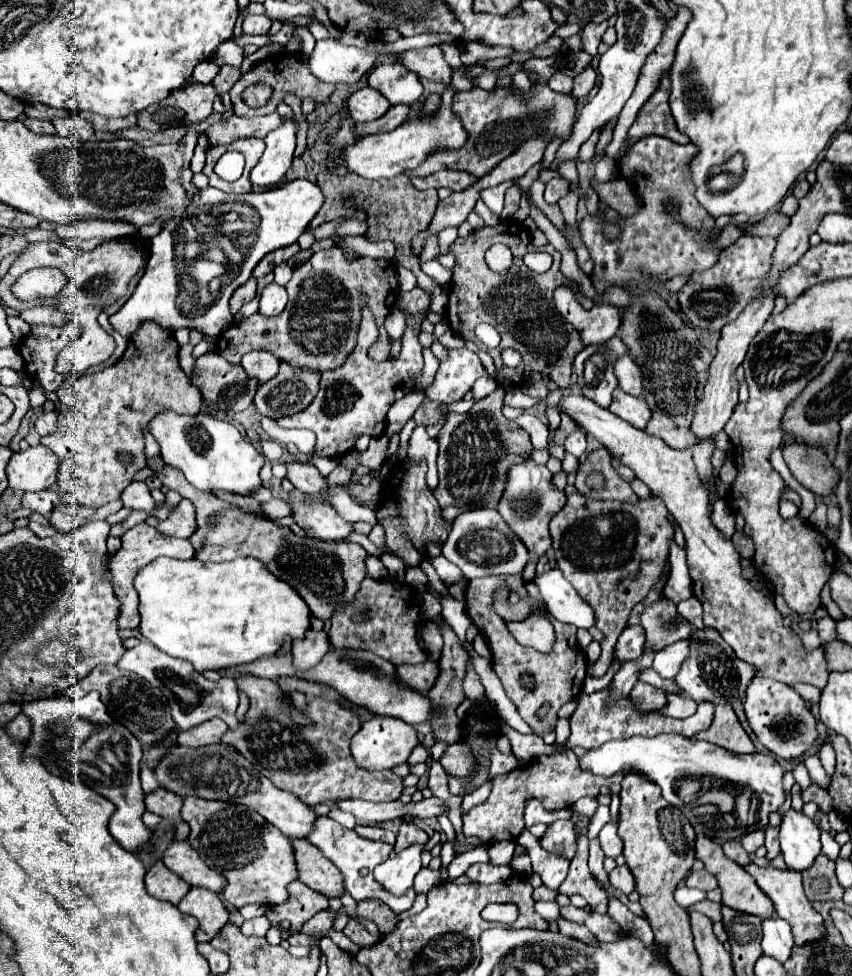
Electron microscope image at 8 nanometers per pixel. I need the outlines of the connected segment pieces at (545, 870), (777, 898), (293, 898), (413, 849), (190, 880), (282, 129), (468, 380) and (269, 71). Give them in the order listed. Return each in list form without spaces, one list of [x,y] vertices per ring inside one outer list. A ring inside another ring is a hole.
[[[524,829],[518,839],[516,839],[518,845],[522,845],[530,859],[532,859],[532,869],[542,877],[544,885],[550,887],[550,889],[558,889],[558,885],[566,879],[566,873],[568,873],[568,865],[570,861],[562,855],[554,855],[554,853],[546,853],[542,847],[540,847],[540,839],[534,837],[528,829]]]
[[[754,863],[746,865],[744,867],[752,877],[754,881],[758,883],[758,887],[772,899],[774,903],[774,909],[776,909],[776,915],[782,917],[784,921],[788,921],[788,925],[792,927],[792,933],[794,933],[794,943],[796,945],[810,945],[814,941],[820,941],[826,937],[826,927],[824,927],[824,919],[822,915],[812,907],[812,903],[806,899],[804,895],[804,889],[802,889],[802,875],[800,873],[790,873],[790,871],[782,871],[782,869],[776,869],[772,865],[768,867],[758,867]]]
[[[294,881],[294,885],[290,885],[290,901],[286,905],[274,905],[266,917],[272,925],[280,925],[284,919],[288,919],[292,923],[292,929],[298,931],[322,909],[328,909],[328,897],[312,891],[300,881]]]
[[[414,843],[408,849],[402,849],[394,859],[386,859],[384,863],[380,863],[374,871],[376,881],[382,883],[386,889],[390,889],[390,893],[394,895],[410,889],[416,873],[422,867],[420,865],[422,849],[424,849],[422,843]]]
[[[172,843],[162,861],[192,887],[204,887],[212,893],[222,893],[226,887],[226,879],[212,871],[188,843]]]
[[[282,117],[282,125],[268,133],[264,143],[264,155],[252,169],[254,187],[274,187],[290,169],[296,149],[296,123],[292,117]]]
[[[466,347],[454,349],[448,351],[446,361],[440,361],[436,379],[425,394],[430,400],[450,405],[460,401],[482,375],[486,375],[486,369],[476,353],[468,351]]]
[[[276,53],[276,55],[270,55],[266,57],[264,61],[260,61],[258,65],[254,65],[236,85],[234,89],[230,91],[232,95],[232,105],[234,105],[234,113],[242,115],[242,117],[254,117],[254,115],[268,115],[268,113],[274,113],[276,111],[276,105],[284,101],[284,95],[286,93],[296,93],[300,99],[306,99],[306,97],[314,97],[318,103],[326,101],[330,97],[330,93],[334,91],[332,85],[326,85],[322,81],[318,81],[316,77],[310,77],[310,69],[308,69],[308,61],[302,57],[302,55],[290,55],[290,53]],[[252,83],[268,83],[272,87],[272,97],[270,101],[264,105],[264,107],[248,107],[242,99],[242,93],[246,91],[246,87],[250,87]]]

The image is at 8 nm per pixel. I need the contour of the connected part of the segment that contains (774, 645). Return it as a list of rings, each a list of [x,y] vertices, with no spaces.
[[[562,397],[560,407],[564,413],[574,417],[584,433],[594,435],[624,465],[628,465],[636,473],[636,477],[644,481],[674,515],[676,523],[684,531],[684,551],[692,577],[692,593],[704,607],[704,625],[716,629],[722,639],[734,649],[734,653],[742,661],[754,665],[764,677],[786,685],[810,683],[818,689],[824,689],[830,675],[824,659],[824,645],[816,647],[814,651],[806,651],[802,639],[794,631],[784,627],[784,617],[776,609],[774,601],[766,597],[762,589],[750,585],[750,581],[742,577],[740,553],[736,551],[732,541],[726,539],[722,531],[716,529],[710,521],[710,493],[696,473],[692,453],[688,449],[676,451],[668,447],[662,439],[634,429],[630,423],[614,417],[608,409],[598,407],[586,397]]]

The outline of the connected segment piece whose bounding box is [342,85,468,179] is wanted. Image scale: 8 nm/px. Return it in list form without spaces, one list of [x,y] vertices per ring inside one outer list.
[[[446,85],[447,91],[442,95],[442,105],[438,107],[436,113],[416,117],[406,121],[394,131],[388,133],[376,133],[376,135],[366,135],[356,141],[356,145],[346,147],[342,153],[342,161],[346,163],[348,171],[358,173],[366,179],[392,179],[406,169],[416,169],[426,157],[440,149],[450,149],[456,151],[466,145],[468,141],[468,131],[464,129],[462,121],[458,115],[452,113],[452,102],[454,92],[450,91],[450,85]]]

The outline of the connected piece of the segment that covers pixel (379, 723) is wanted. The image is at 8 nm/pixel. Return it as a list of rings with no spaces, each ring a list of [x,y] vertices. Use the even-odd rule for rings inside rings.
[[[372,717],[370,721],[364,721],[362,729],[354,735],[352,753],[358,765],[370,771],[378,771],[406,763],[416,745],[418,745],[418,733],[412,725],[406,725],[404,721],[398,721],[394,717]]]

